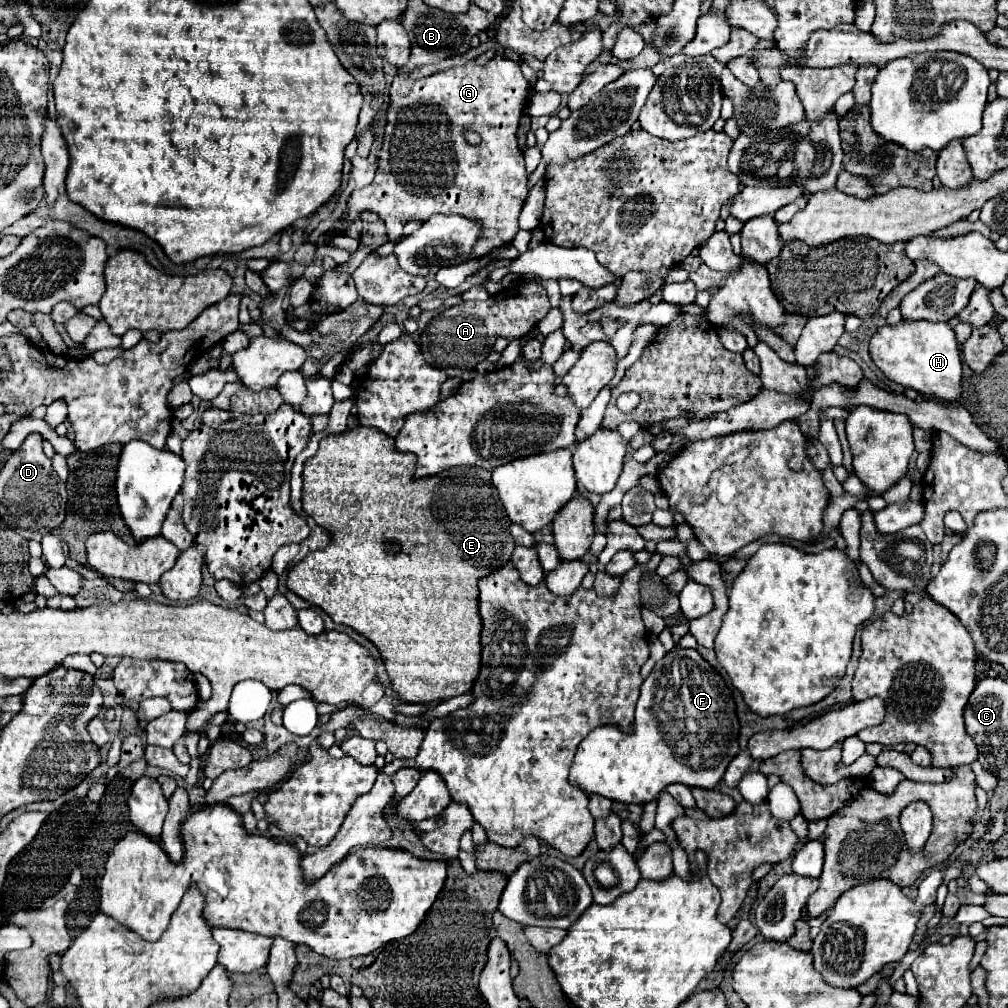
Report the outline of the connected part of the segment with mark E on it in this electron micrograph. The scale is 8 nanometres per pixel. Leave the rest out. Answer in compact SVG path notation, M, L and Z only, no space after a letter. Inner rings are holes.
M355 426L355 428L345 430L345 432L341 432L341 434L327 434L327 436L319 442L317 454L315 454L313 458L305 460L305 468L303 468L303 498L301 498L301 502L303 502L303 510L305 510L305 512L307 512L321 528L325 528L325 530L331 532L333 542L331 542L329 548L325 548L325 550L315 550L315 552L307 554L299 564L295 564L295 566L291 568L291 572L289 572L287 586L289 586L289 590L293 590L295 594L299 594L301 598L305 598L305 600L309 600L311 604L323 608L335 624L351 626L353 630L357 630L359 634L363 634L365 638L369 638L369 640L379 648L381 658L385 660L385 668L387 668L389 680L391 680L391 686L393 686L395 694L397 694L401 700L407 700L407 702L439 702L439 700L449 700L449 698L453 698L453 696L465 694L465 692L473 686L475 676L479 674L479 666L481 666L481 660L479 660L479 632L481 632L481 618L479 618L479 614L477 614L477 594L479 594L479 592L477 592L477 582L479 582L483 576L487 576L491 570L495 570L497 566L503 566L507 560L511 560L515 542L513 542L511 532L509 532L511 520L509 520L509 516L505 514L505 508L503 508L503 504L501 504L501 500L499 500L499 494L495 492L495 486L491 484L491 472L489 472L489 470L483 470L483 468L453 468L453 470L449 470L449 472L441 472L441 474L435 474L435 476L425 478L425 480L415 480L415 476L413 476L415 462L417 462L417 456L415 456L415 454L411 454L411 452L399 452L399 450L395 448L395 440L393 440L391 436L387 436L385 432L379 432L377 428L371 428L371 426Z

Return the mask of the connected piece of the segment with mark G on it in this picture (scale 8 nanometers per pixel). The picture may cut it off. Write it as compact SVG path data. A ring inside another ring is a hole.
M495 56L487 66L477 64L477 60L469 60L463 66L417 80L397 74L389 96L391 102L387 108L387 126L375 180L367 188L355 190L347 202L357 202L359 210L371 210L379 214L389 242L401 238L403 226L409 220L427 220L437 212L477 218L483 224L485 238L481 238L473 248L473 258L485 256L493 248L513 240L517 234L517 216L529 192L529 176L523 152L517 146L517 128L523 108L527 106L529 82L521 74L519 64L509 58ZM465 132L477 132L481 136L481 144L471 146L463 136Z

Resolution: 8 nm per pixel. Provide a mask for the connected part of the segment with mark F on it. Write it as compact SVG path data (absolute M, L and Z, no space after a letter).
M675 646L667 652L641 684L641 696L637 700L633 732L627 734L619 726L599 726L583 738L579 744L575 762L571 766L571 784L577 784L589 794L601 794L609 800L647 804L659 796L669 784L685 784L697 788L715 788L729 766L739 754L739 718L735 700L721 678L721 674L695 650Z

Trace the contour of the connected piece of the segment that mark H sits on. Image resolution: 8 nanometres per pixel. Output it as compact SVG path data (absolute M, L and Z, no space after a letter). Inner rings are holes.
M901 320L895 326L883 326L873 334L869 352L875 366L889 380L905 388L915 388L925 396L945 402L953 402L961 396L961 352L955 332L947 322L931 324L929 320Z

